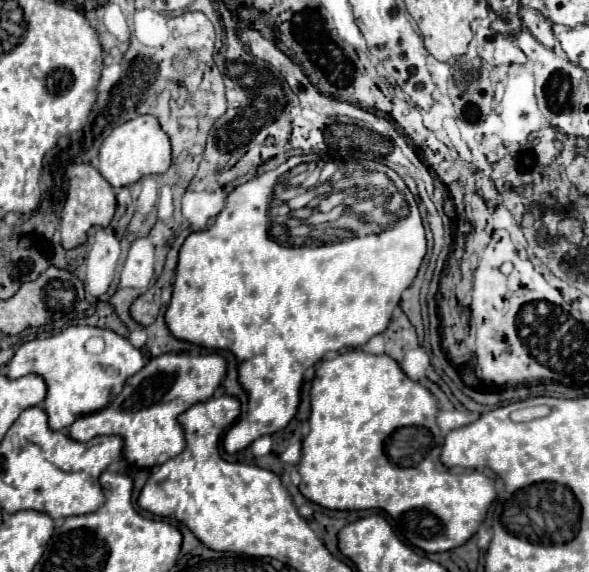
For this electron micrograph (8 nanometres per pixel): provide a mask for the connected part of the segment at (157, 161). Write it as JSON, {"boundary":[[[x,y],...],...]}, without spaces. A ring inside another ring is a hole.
{"boundary":[[[140,115],[116,127],[100,147],[100,165],[98,171],[108,179],[112,187],[124,187],[136,183],[146,175],[162,175],[170,167],[170,141],[162,131],[158,119],[152,115]]]}

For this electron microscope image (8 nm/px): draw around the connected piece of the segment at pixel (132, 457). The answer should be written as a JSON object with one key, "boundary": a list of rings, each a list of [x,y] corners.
{"boundary":[[[164,353],[150,359],[136,375],[132,375],[118,397],[96,413],[78,417],[68,435],[76,441],[90,441],[98,435],[118,435],[124,439],[122,459],[128,463],[150,469],[178,457],[184,451],[184,431],[178,423],[178,415],[196,403],[204,403],[212,397],[216,387],[222,383],[226,373],[226,361],[216,355],[184,355],[184,353]]]}

